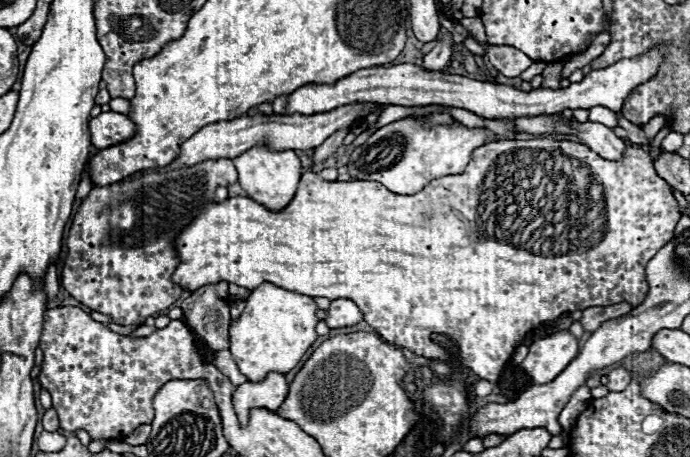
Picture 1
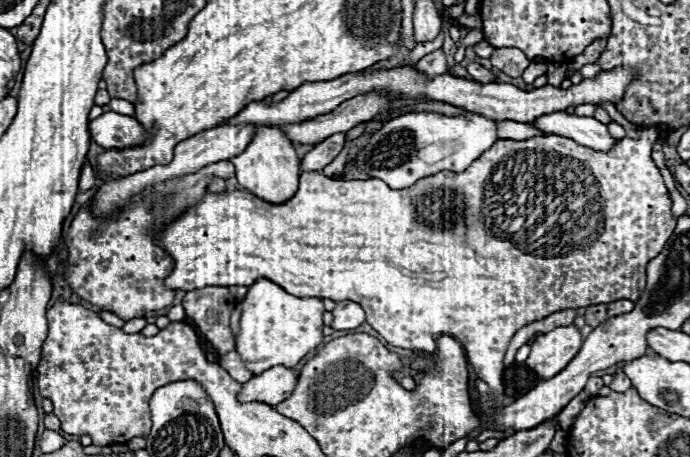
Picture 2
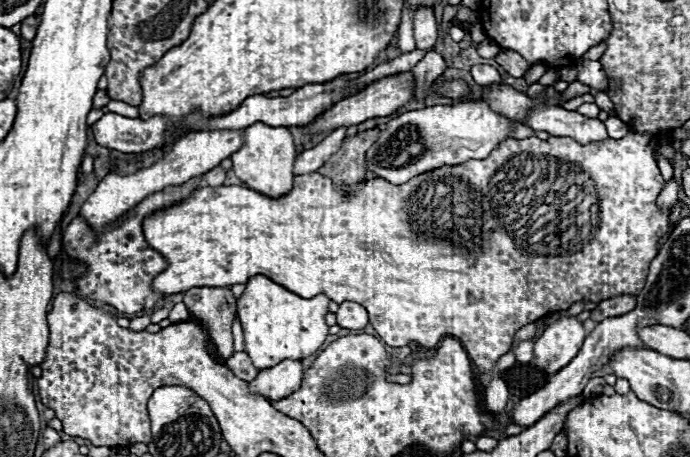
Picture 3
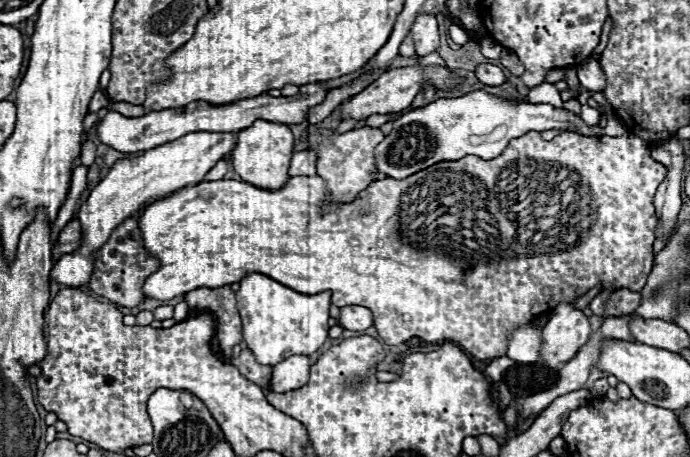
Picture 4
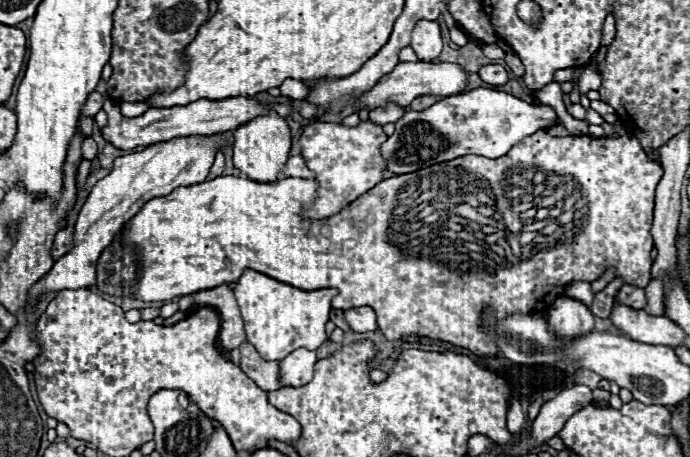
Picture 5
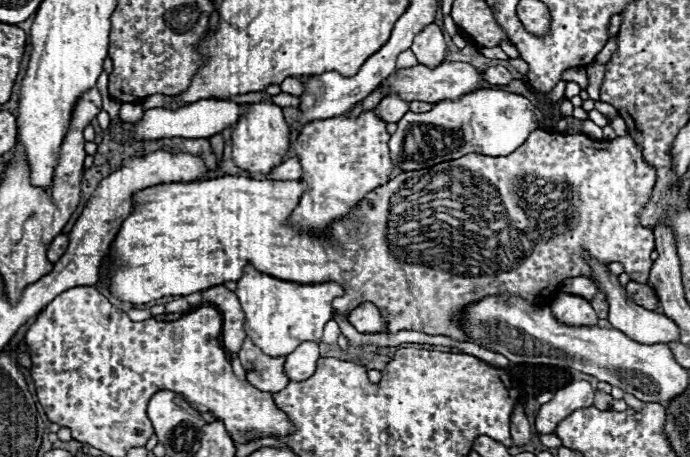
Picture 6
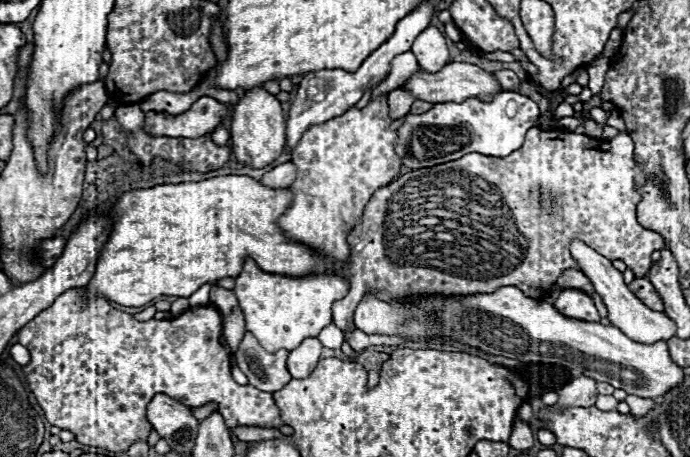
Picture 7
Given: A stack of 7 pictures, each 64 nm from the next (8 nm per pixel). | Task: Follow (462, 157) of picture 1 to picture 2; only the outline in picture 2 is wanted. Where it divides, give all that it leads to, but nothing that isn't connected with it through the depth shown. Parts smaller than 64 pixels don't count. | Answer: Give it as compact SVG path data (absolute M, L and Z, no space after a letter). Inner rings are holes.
M462 110L458 116L446 116L436 112L410 112L386 122L372 134L370 142L358 152L356 168L370 178L384 180L390 188L408 188L418 178L434 176L442 170L462 172L484 154L498 138L496 120L480 116L470 110Z

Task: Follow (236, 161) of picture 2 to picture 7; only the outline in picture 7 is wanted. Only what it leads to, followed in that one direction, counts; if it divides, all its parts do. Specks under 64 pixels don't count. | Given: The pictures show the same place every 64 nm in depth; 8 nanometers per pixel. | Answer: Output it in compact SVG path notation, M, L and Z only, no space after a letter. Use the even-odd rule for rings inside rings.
M262 86L244 90L242 98L234 104L234 114L230 122L230 140L232 140L232 154L242 164L248 164L252 168L264 168L272 160L276 160L286 146L286 122L278 98L266 92Z

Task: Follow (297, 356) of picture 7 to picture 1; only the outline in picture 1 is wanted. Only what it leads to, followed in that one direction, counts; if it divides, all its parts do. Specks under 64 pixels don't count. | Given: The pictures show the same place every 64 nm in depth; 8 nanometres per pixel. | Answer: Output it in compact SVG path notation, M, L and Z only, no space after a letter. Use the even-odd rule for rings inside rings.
M270 372L260 382L244 382L238 386L238 390L232 396L234 408L238 412L240 422L244 424L248 418L248 410L256 406L264 406L268 410L278 410L278 406L288 396L288 382L286 374L282 372Z

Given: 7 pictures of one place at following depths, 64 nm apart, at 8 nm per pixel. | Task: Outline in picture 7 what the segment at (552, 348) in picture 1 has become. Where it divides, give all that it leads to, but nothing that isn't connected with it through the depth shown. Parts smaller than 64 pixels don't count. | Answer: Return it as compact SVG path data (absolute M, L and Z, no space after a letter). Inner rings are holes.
M564 288L558 296L558 300L554 302L554 306L570 318L576 320L586 320L586 322L600 322L600 314L594 306L594 300L576 288Z

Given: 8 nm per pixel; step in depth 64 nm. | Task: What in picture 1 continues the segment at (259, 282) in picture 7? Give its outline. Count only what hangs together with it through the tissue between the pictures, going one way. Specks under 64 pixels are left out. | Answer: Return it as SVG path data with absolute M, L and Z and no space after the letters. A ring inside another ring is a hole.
M260 284L246 298L246 308L236 324L230 326L230 352L240 372L250 380L258 382L268 372L292 370L306 350L318 340L316 324L318 312L314 298L288 292L274 284Z

